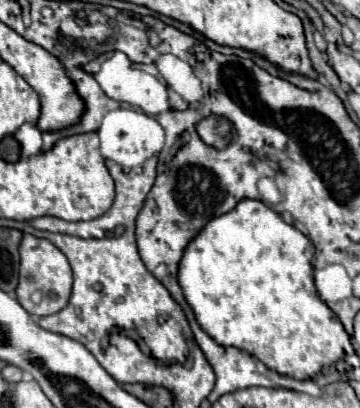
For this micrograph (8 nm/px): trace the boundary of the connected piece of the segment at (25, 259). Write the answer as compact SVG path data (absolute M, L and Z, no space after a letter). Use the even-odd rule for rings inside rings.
M24 234L20 242L20 276L18 276L18 286L16 286L16 300L30 314L36 314L38 318L42 318L46 314L60 312L68 304L70 292L72 292L72 270L70 270L68 258L52 242L44 238L36 238L32 234ZM34 290L42 292L42 308L34 308L36 304L32 304L30 300L30 294Z

